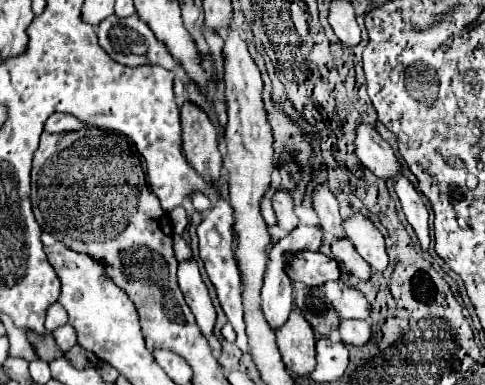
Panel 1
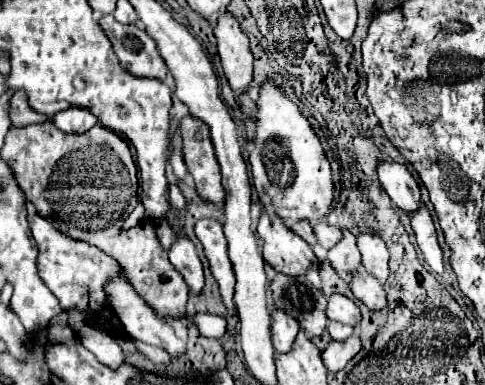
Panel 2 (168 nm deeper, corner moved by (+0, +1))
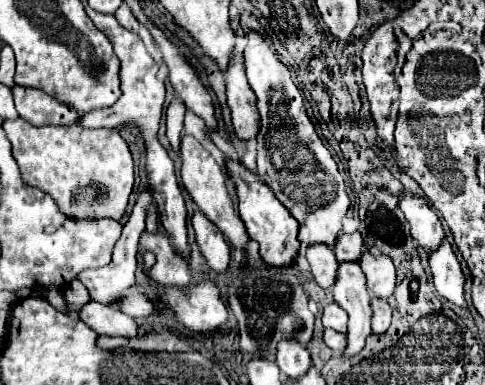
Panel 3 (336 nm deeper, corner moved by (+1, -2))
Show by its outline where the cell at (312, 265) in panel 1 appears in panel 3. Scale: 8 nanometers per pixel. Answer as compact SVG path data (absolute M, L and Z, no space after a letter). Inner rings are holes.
M225 157L225 171L229 179L233 181L233 191L239 203L239 215L247 227L247 233L253 241L259 243L259 253L267 265L275 267L287 267L293 263L297 251L299 251L299 241L297 241L297 221L291 217L291 213L283 207L283 203L275 197L271 187L263 183L253 171L249 171L245 165L239 161L233 161Z

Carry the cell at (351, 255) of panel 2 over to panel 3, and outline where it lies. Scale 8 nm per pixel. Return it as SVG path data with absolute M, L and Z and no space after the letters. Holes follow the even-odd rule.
M341 263L339 265L339 283L333 287L333 299L349 315L347 331L347 351L345 355L357 355L367 335L371 333L371 295L365 287L363 271L359 263Z

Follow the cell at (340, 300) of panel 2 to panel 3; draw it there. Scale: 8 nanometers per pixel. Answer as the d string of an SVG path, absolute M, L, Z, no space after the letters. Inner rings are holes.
M331 303L323 309L323 325L339 333L347 333L347 313L337 303Z

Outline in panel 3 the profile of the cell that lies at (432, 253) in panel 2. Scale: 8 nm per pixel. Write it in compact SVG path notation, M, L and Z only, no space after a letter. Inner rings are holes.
M443 243L443 247L439 251L435 251L435 255L429 257L429 265L433 271L433 283L439 291L439 295L457 307L467 307L465 291L463 291L465 275L461 271L461 265L459 265L451 245Z

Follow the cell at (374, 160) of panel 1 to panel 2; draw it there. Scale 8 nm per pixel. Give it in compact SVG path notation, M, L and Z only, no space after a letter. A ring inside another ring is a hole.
M394 160L378 162L378 180L388 196L396 202L404 212L412 212L412 208L420 206L420 188L412 178L406 164Z

